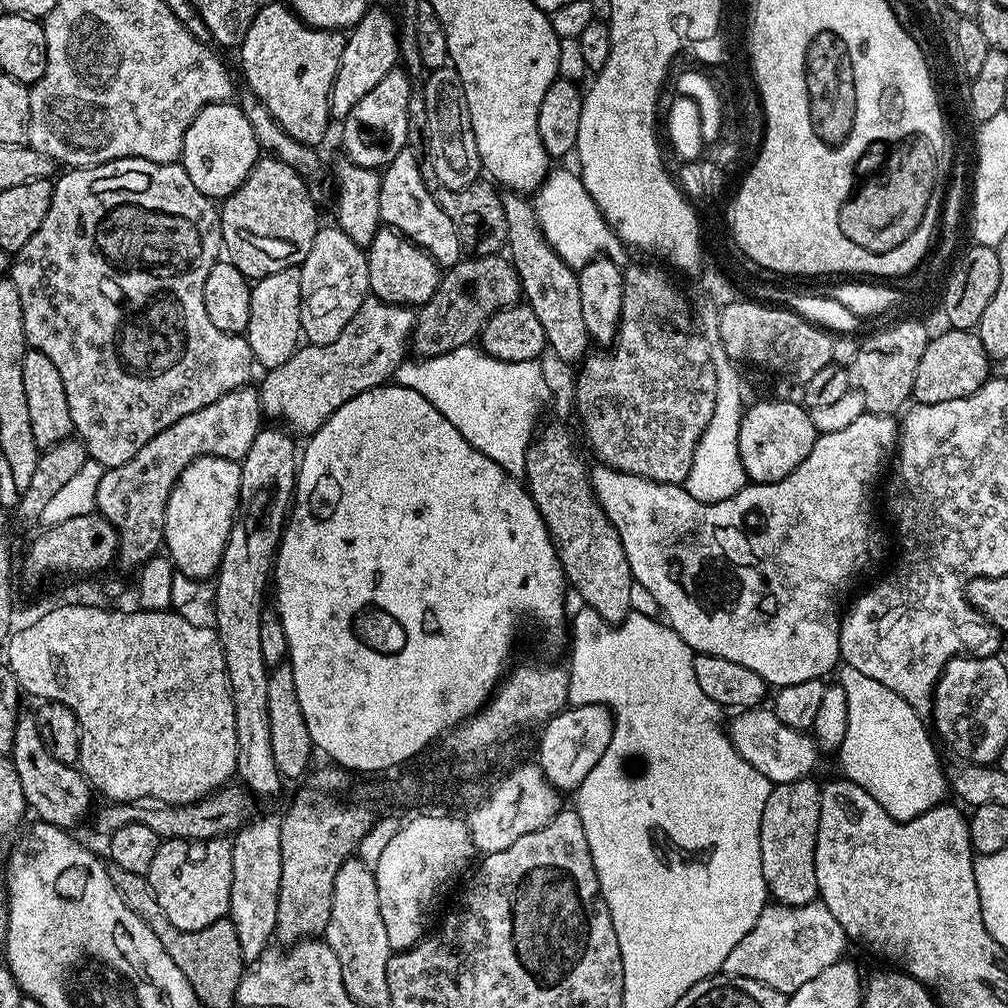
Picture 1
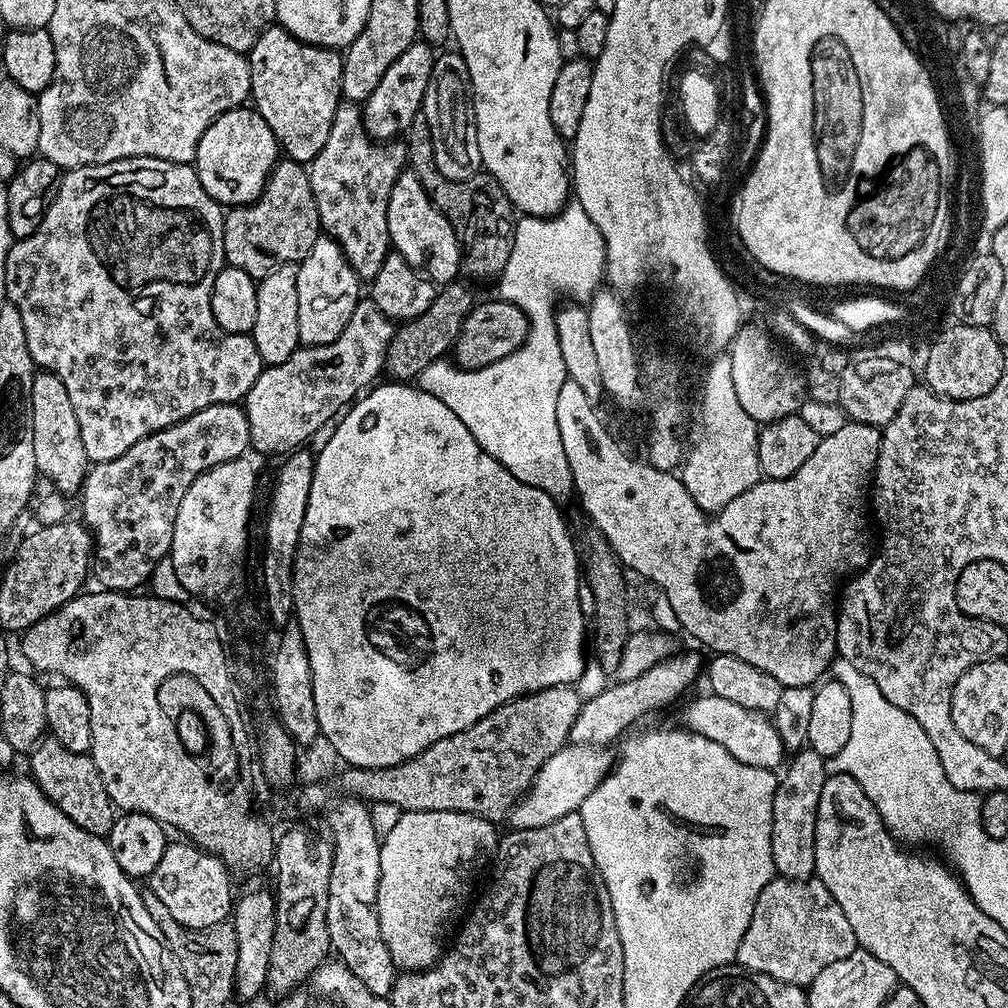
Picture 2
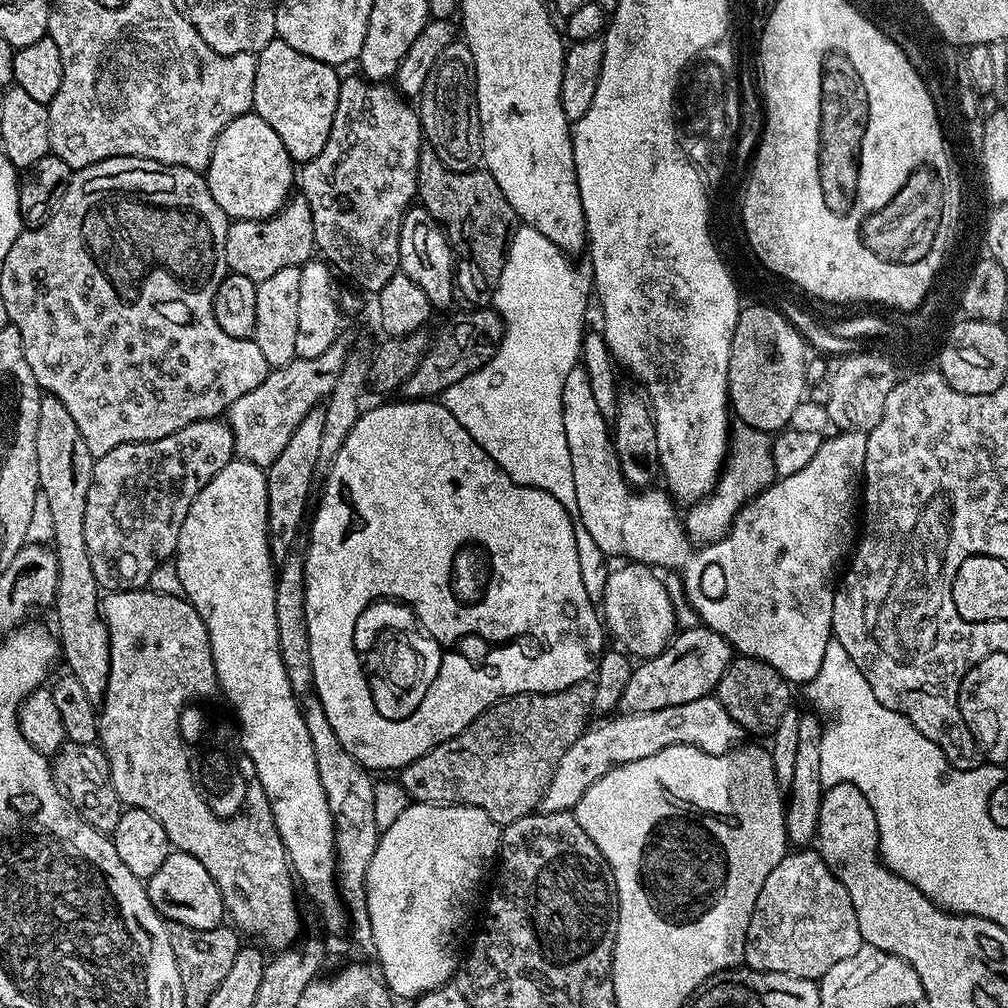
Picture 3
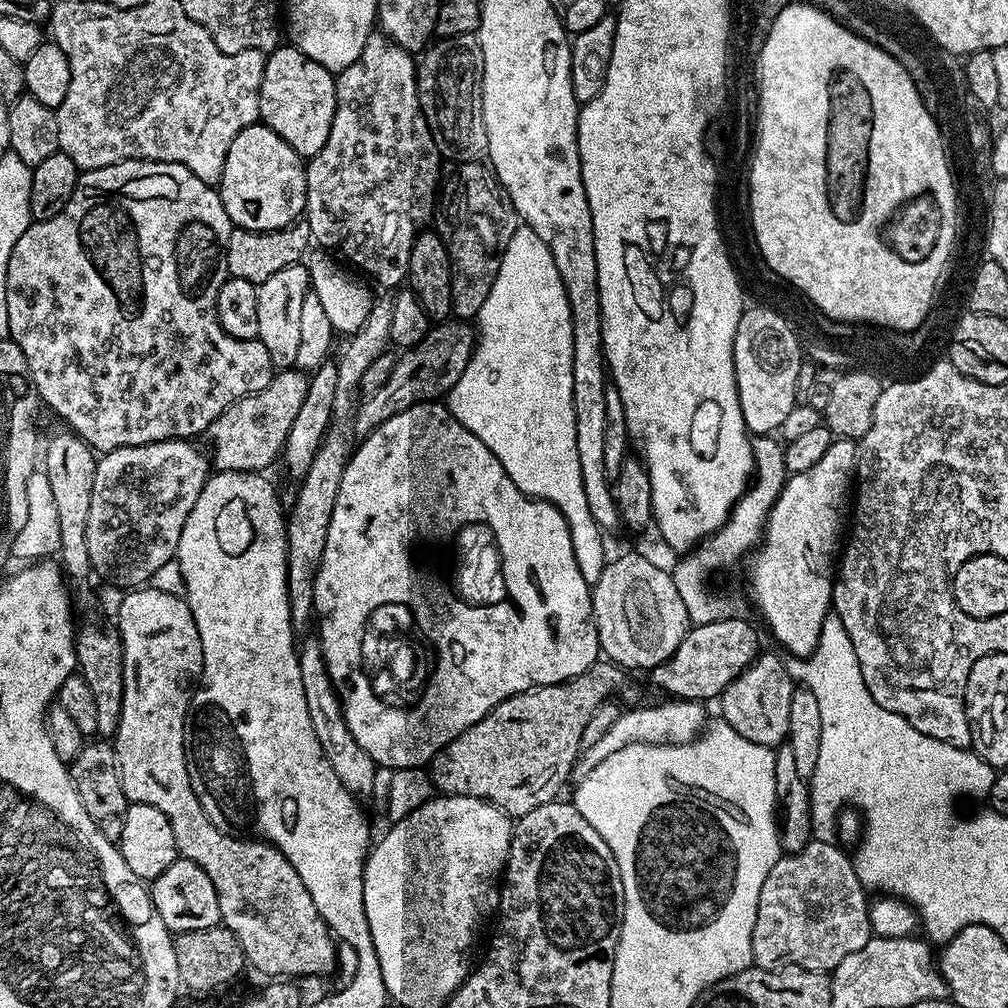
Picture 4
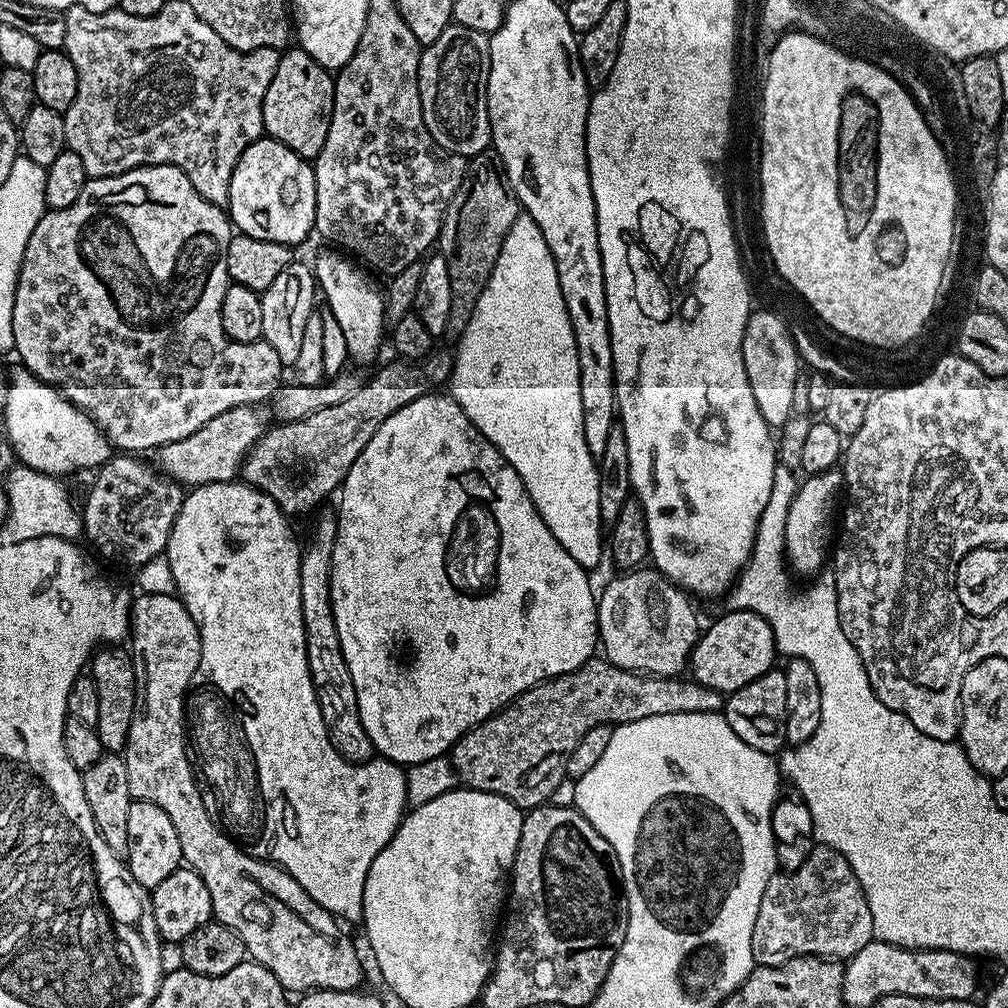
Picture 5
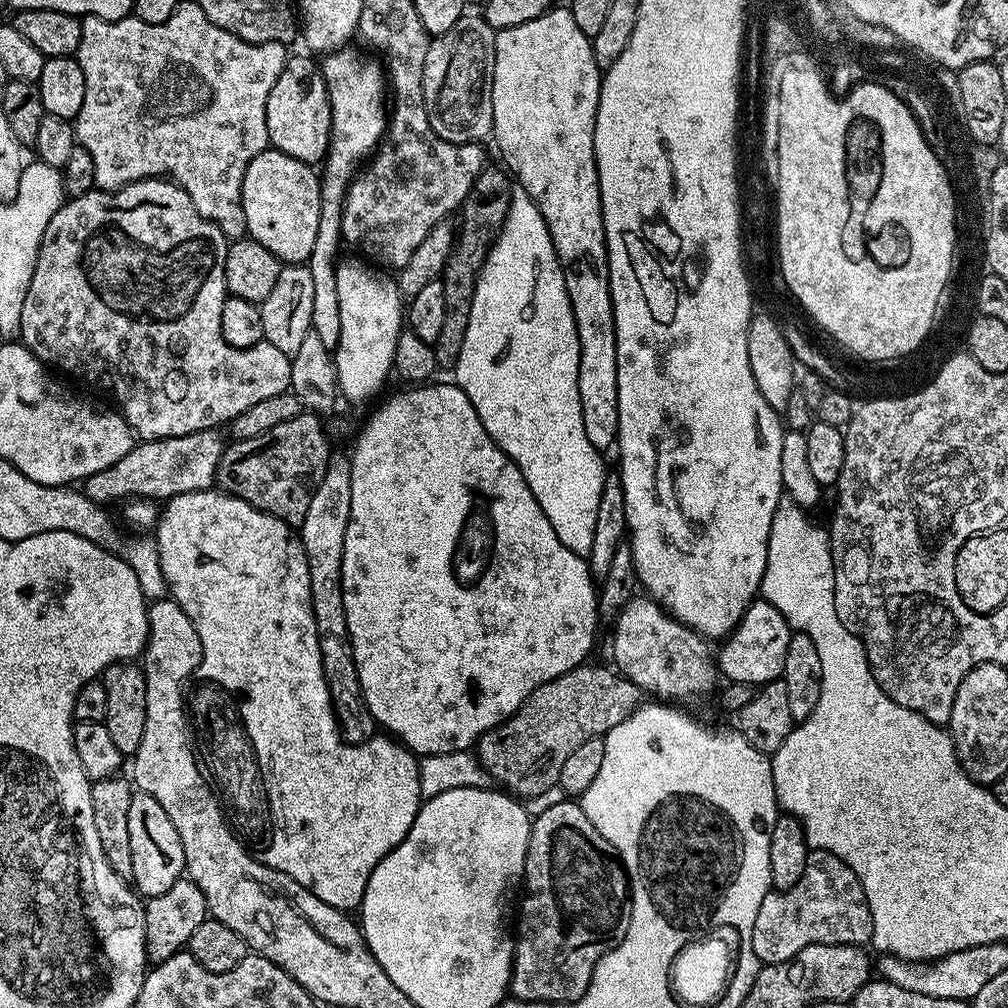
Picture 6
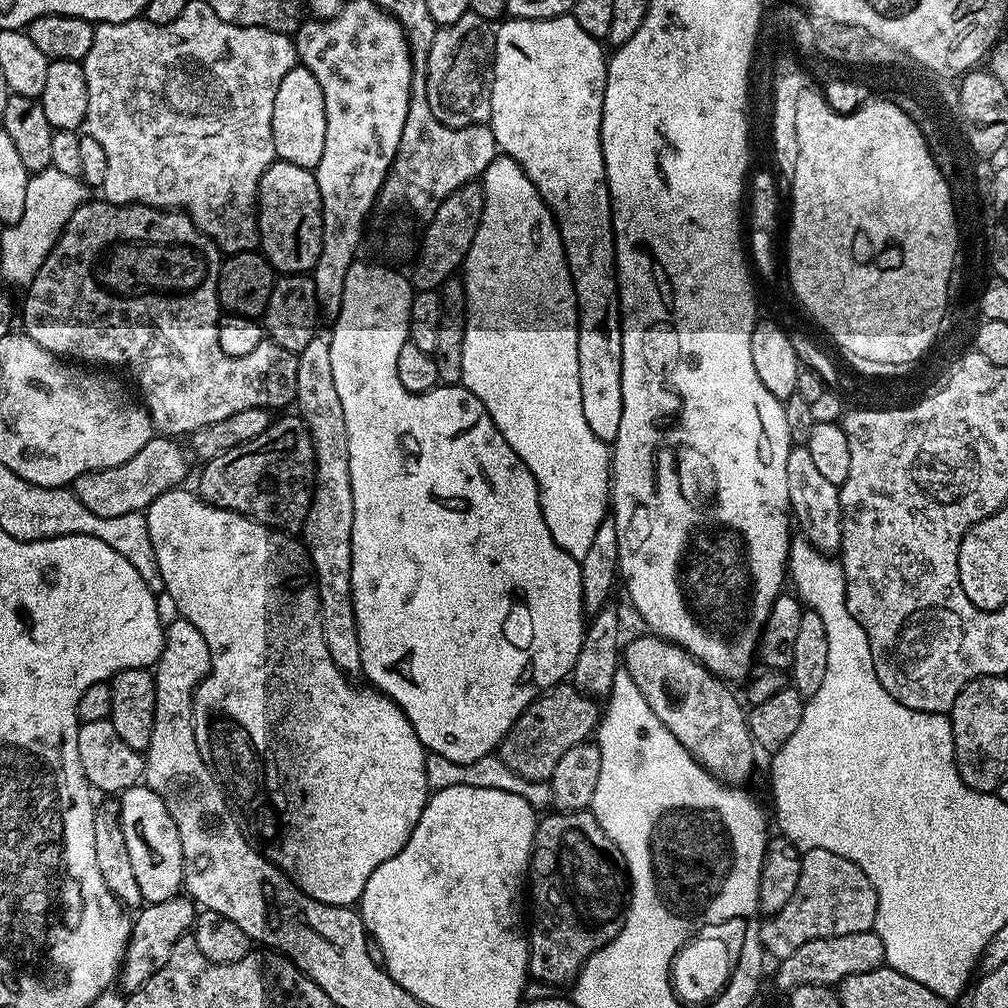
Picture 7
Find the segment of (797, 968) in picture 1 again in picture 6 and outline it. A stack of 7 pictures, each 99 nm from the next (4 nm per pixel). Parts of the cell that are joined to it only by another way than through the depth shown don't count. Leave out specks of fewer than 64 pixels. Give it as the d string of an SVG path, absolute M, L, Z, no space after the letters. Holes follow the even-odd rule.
M809 851L806 870L802 870L802 878L790 886L790 890L777 892L769 890L766 898L762 898L762 906L758 906L758 918L754 918L754 934L752 945L754 954L760 959L761 965L784 964L798 954L798 950L806 950L806 946L815 944L858 944L867 945L872 938L872 915L866 902L866 894L862 890L862 882L838 858L829 852Z

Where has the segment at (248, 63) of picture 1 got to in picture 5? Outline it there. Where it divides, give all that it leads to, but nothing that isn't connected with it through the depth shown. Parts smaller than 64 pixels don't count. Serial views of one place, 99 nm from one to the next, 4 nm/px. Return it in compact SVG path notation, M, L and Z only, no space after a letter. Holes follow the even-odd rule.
M298 46L289 47L281 55L278 70L274 70L274 78L264 95L265 133L294 150L294 154L309 162L315 161L330 130L335 89L336 81L329 69L314 62L314 58Z

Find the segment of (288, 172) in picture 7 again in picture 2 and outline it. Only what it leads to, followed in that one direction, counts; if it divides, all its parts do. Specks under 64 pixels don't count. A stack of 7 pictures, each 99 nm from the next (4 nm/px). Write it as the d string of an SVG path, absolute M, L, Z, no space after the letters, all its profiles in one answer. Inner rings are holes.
M241 106L231 108L208 127L200 139L194 167L206 194L210 194L217 204L253 204L264 193L268 177L272 175L281 152L274 138L274 130L266 126L266 118L259 116L255 107Z

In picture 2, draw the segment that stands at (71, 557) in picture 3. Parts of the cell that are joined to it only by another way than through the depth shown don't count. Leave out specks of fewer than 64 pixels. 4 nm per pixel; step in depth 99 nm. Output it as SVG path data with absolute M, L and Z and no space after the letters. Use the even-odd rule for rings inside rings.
M47 370L37 371L31 382L31 437L34 438L34 462L37 473L53 484L60 494L79 493L84 486L90 461L75 417L74 406L62 380Z

